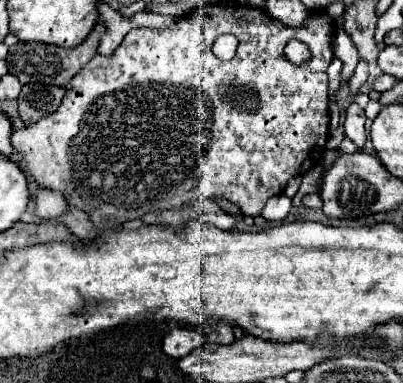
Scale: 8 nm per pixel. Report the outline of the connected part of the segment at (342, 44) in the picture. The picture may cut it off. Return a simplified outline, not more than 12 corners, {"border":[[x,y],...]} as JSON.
{"border":[[337,29],[335,55],[343,61],[341,83],[353,77],[357,61],[351,37]]}

